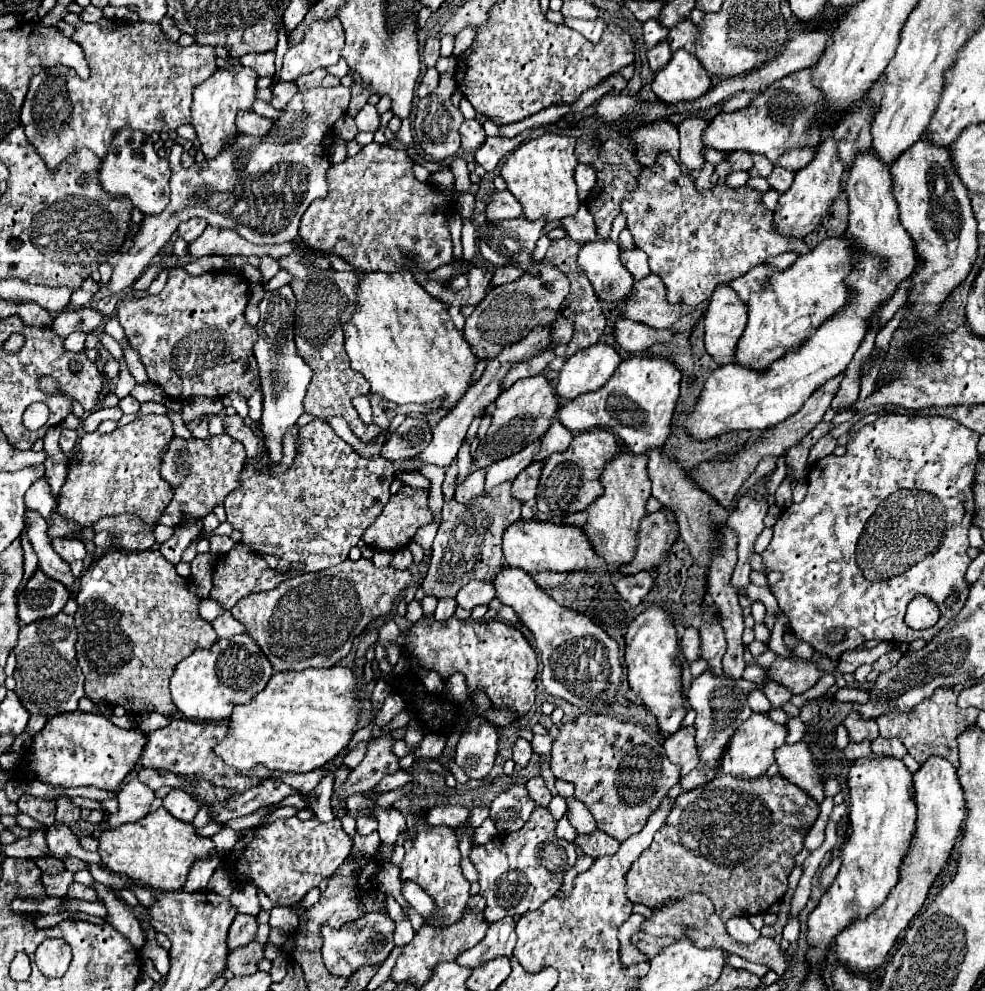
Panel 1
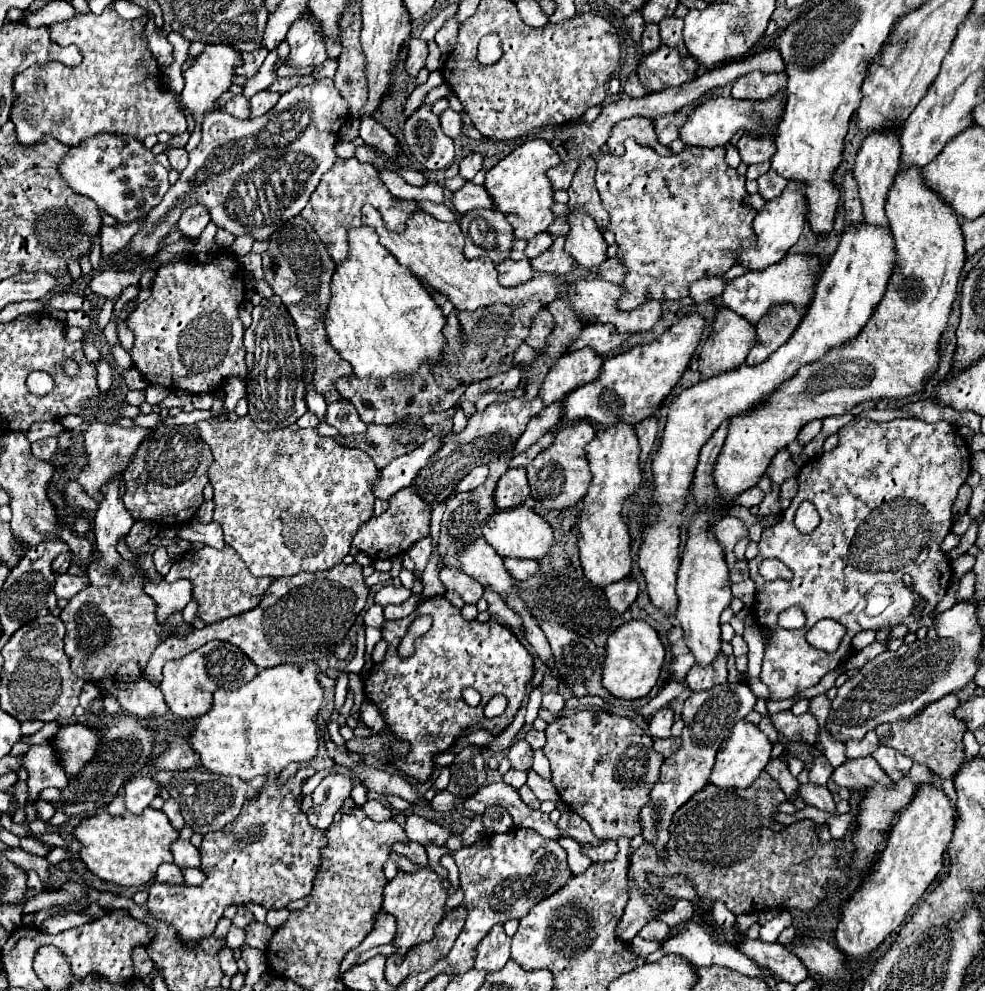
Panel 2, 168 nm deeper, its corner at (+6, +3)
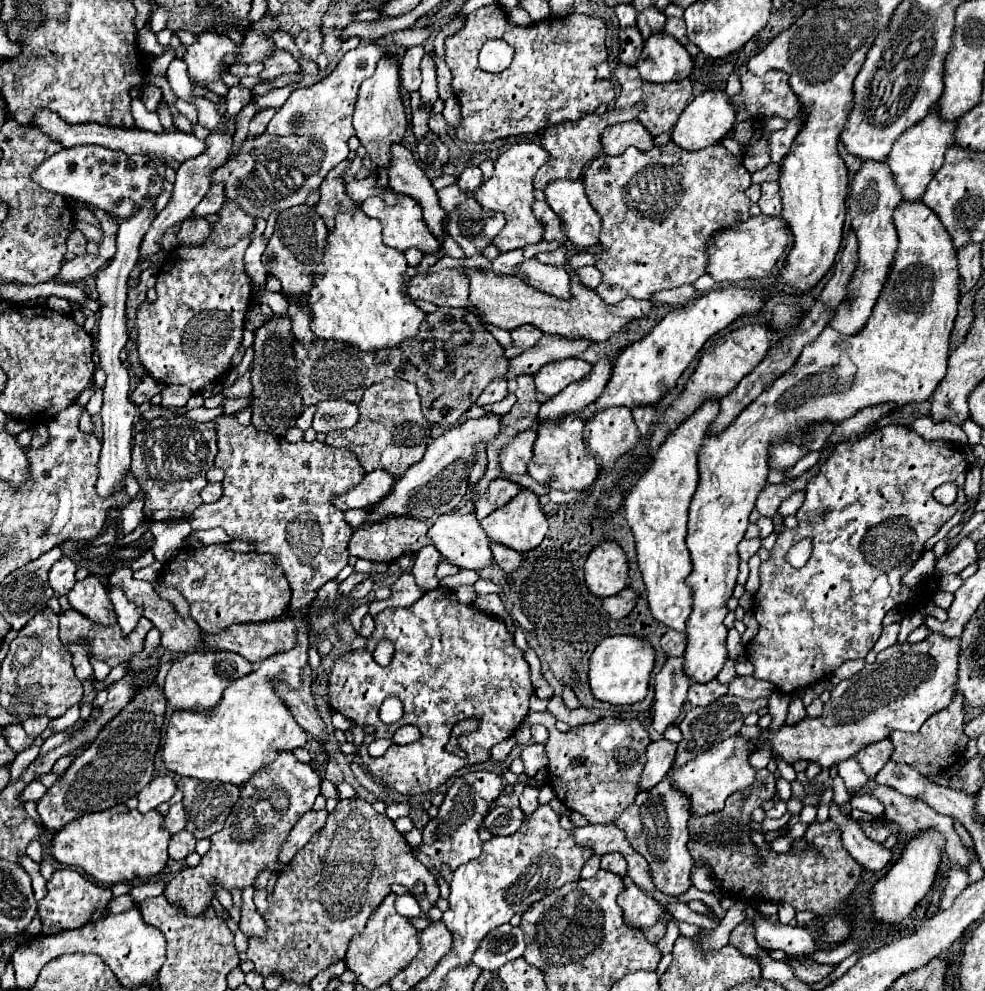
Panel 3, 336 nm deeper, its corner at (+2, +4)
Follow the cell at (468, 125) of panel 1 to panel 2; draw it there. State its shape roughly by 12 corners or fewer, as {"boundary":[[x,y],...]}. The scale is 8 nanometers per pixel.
{"boundary":[[446,109],[440,115],[444,133],[452,139],[462,135],[462,117]]}

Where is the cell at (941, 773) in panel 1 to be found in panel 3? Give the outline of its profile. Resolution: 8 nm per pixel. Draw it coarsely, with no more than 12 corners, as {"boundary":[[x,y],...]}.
{"boundary":[[918,834],[874,886],[876,920],[898,922],[936,878],[944,838]]}

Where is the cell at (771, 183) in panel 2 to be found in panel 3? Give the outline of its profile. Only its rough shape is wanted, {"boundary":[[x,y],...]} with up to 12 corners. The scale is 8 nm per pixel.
{"boundary":[[764,182],[758,206],[766,216],[782,210],[778,182]]}

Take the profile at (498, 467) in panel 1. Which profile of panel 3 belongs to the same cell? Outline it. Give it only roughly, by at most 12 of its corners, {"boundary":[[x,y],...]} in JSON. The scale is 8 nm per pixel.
{"boundary":[[602,356],[586,378],[540,406],[556,422],[602,394],[614,356]]}

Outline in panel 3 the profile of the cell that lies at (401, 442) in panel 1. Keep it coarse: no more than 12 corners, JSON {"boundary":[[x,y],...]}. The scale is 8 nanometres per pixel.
{"boundary":[[372,384],[354,428],[328,432],[364,472],[402,476],[424,456],[430,424],[416,386]]}

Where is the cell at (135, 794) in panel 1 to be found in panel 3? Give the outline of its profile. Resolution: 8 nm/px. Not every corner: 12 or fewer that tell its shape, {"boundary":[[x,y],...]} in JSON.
{"boundary":[[170,776],[154,778],[138,794],[138,810],[150,812],[176,792]]}

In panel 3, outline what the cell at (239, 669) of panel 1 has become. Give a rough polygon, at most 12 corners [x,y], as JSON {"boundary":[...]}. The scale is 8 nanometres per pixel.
{"boundary":[[232,652],[178,658],[164,682],[178,710],[210,710],[252,664]]}

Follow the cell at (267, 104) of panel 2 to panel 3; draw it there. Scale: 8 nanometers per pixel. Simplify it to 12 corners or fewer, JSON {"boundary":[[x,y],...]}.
{"boundary":[[264,108],[250,122],[248,138],[264,134],[276,108]]}

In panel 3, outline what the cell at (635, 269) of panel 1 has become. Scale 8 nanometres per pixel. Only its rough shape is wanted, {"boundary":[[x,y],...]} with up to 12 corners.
{"boundary":[[594,266],[576,270],[582,286],[594,290],[600,284],[600,272]]}

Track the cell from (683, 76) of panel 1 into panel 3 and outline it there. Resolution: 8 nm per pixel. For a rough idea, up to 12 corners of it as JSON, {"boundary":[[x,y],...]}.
{"boundary":[[656,32],[636,68],[642,80],[688,78],[694,60],[676,38]]}

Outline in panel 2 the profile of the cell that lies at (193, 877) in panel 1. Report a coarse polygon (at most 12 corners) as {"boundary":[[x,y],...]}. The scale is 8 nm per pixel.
{"boundary":[[184,825],[172,843],[180,869],[200,869],[200,849],[190,843],[192,827]]}

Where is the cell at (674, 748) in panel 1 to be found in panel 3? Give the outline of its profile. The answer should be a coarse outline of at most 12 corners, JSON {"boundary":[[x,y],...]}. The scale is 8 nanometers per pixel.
{"boundary":[[648,744],[640,790],[654,788],[672,768],[676,744]]}

